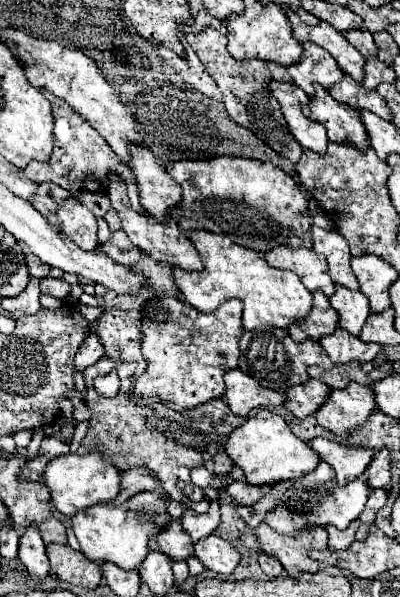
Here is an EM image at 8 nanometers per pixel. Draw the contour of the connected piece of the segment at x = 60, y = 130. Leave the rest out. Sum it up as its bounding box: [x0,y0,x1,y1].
[24,93,144,213]

